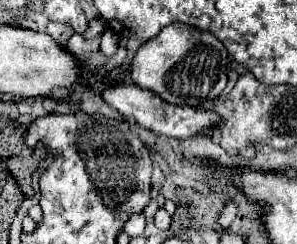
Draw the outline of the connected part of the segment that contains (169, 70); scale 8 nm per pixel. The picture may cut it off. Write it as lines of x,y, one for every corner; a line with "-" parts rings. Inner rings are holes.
170,24
146,44
142,44
132,58
130,76
134,84
146,88
170,104
204,106
208,100
220,96
226,86
228,50
210,32
196,30
186,24

